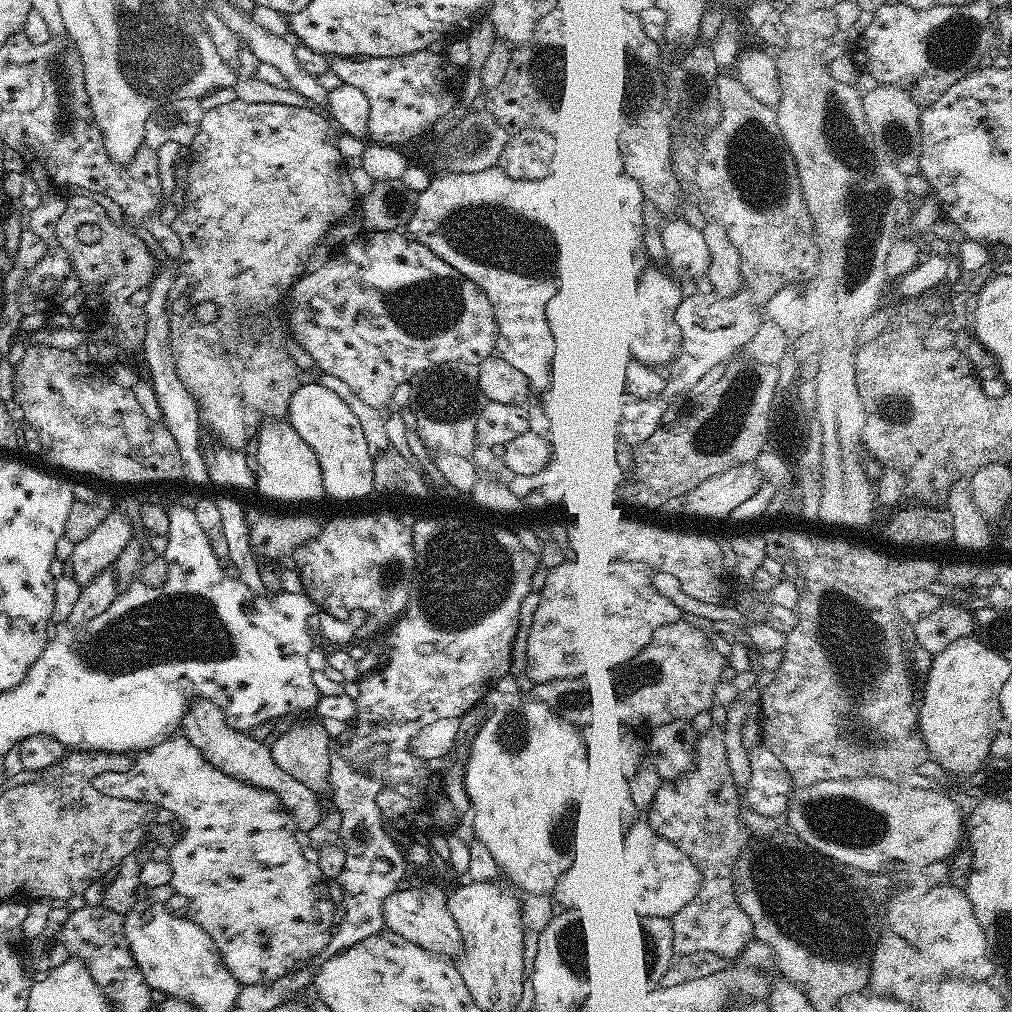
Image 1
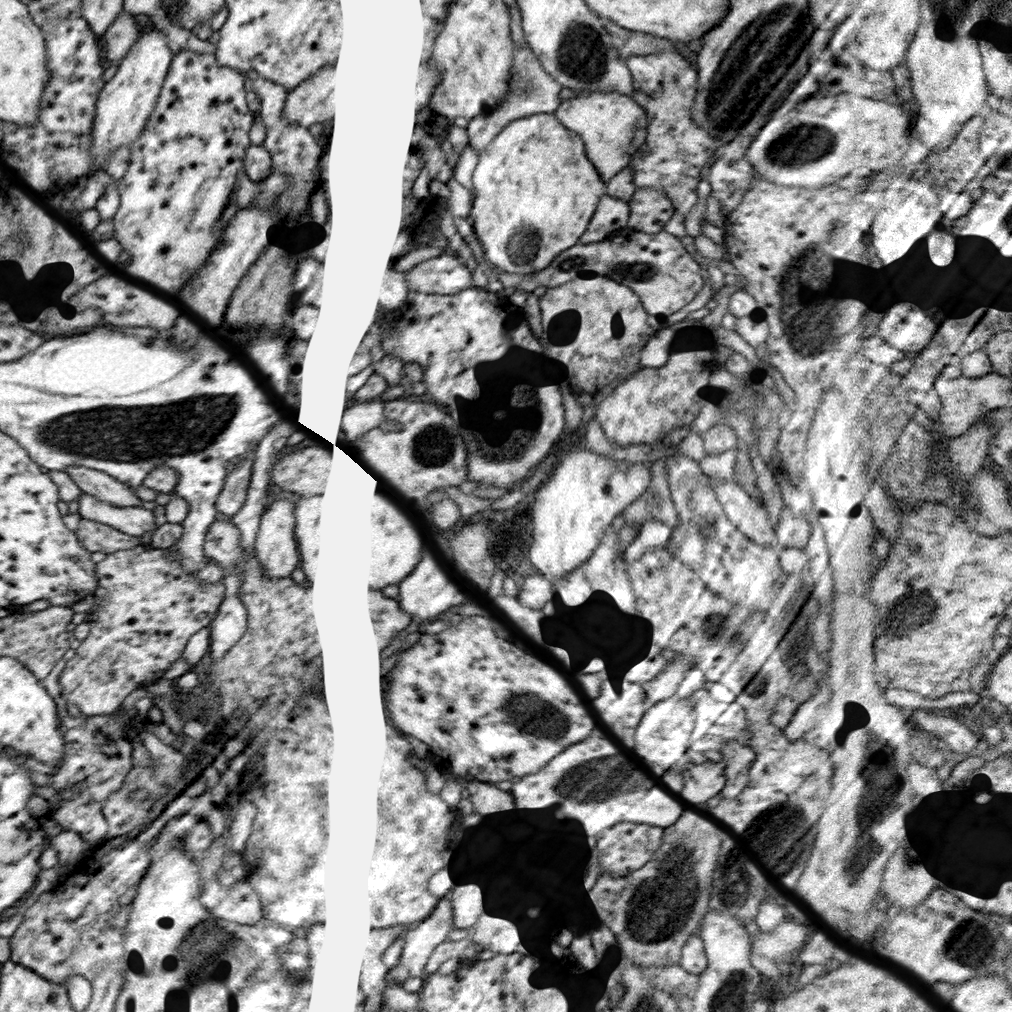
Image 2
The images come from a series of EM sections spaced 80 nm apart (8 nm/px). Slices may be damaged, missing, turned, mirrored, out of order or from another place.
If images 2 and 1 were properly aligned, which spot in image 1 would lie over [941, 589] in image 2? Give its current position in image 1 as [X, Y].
[927, 423]

